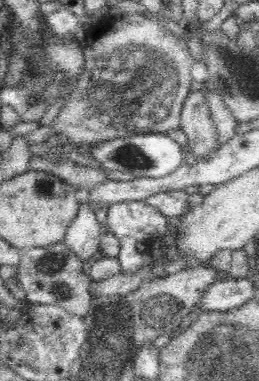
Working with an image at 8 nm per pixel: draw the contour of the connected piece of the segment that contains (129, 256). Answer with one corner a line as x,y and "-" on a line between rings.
128,200
110,204
107,209
107,228
119,239
120,251
117,255
121,271
134,273
144,265
154,265
166,257
166,247
162,237
167,232
168,221
162,212
144,200

